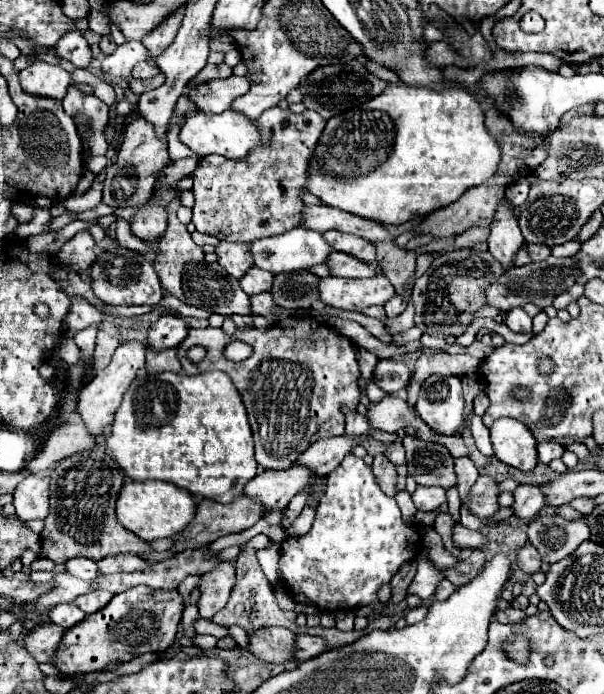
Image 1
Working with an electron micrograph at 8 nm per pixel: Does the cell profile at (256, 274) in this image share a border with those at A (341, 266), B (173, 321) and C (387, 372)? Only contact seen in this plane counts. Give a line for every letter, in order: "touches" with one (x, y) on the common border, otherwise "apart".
A: apart
B: apart
C: apart

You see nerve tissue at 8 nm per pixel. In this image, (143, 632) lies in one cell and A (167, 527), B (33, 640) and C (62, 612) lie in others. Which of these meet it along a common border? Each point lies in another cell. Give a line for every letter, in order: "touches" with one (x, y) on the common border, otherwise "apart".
A: apart
B: touches (58, 646)
C: touches (78, 623)

